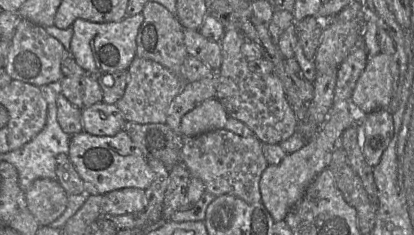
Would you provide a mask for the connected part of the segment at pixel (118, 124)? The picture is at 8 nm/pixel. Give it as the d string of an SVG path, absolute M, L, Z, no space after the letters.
M99 102L81 110L83 130L95 136L115 136L126 123L116 104Z

